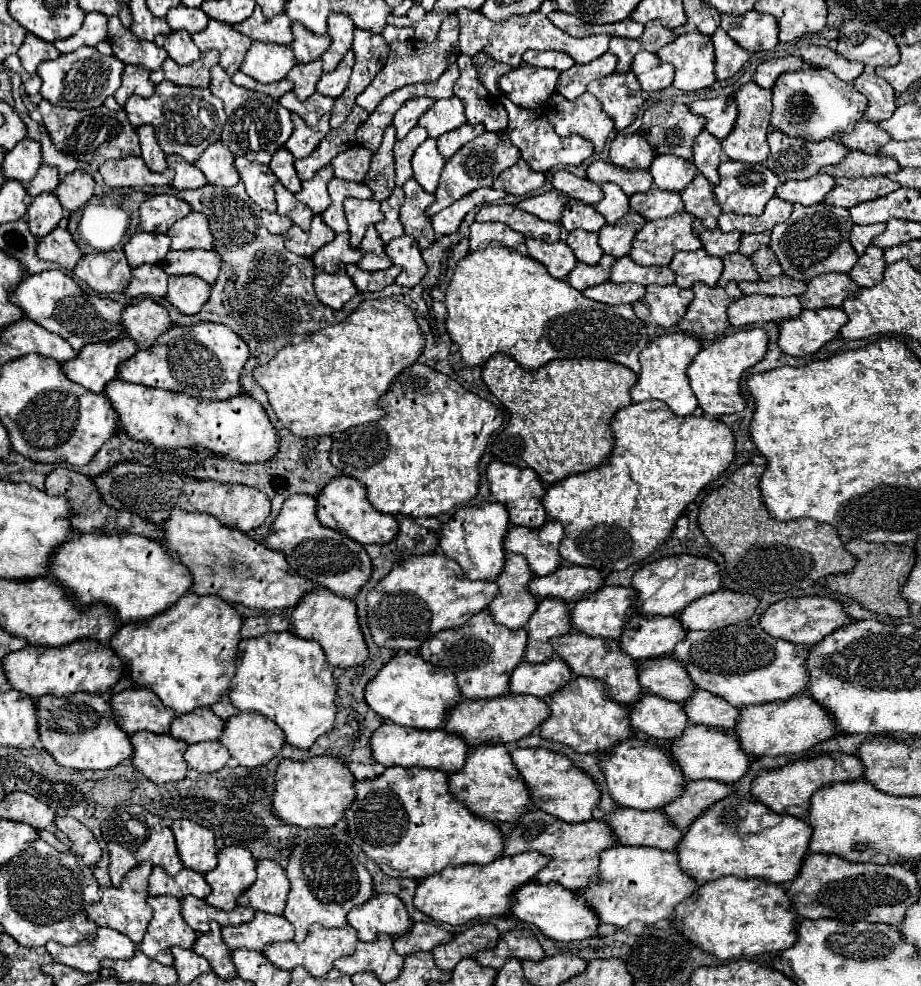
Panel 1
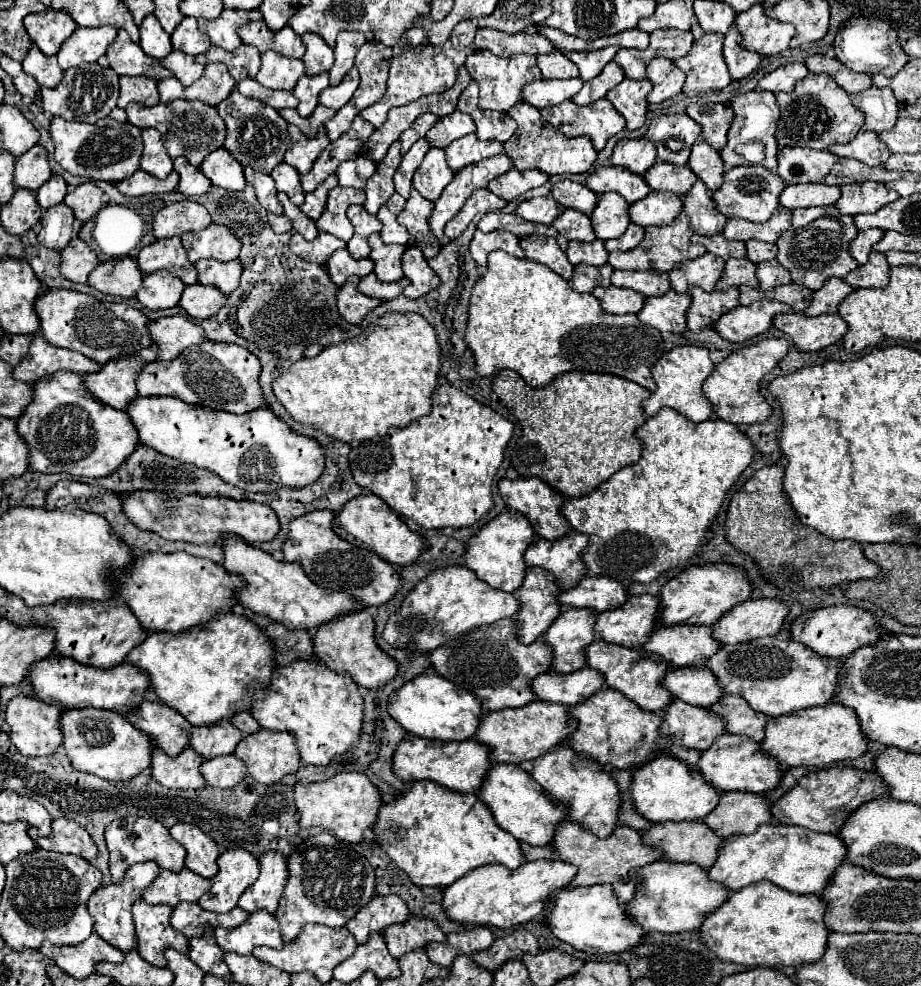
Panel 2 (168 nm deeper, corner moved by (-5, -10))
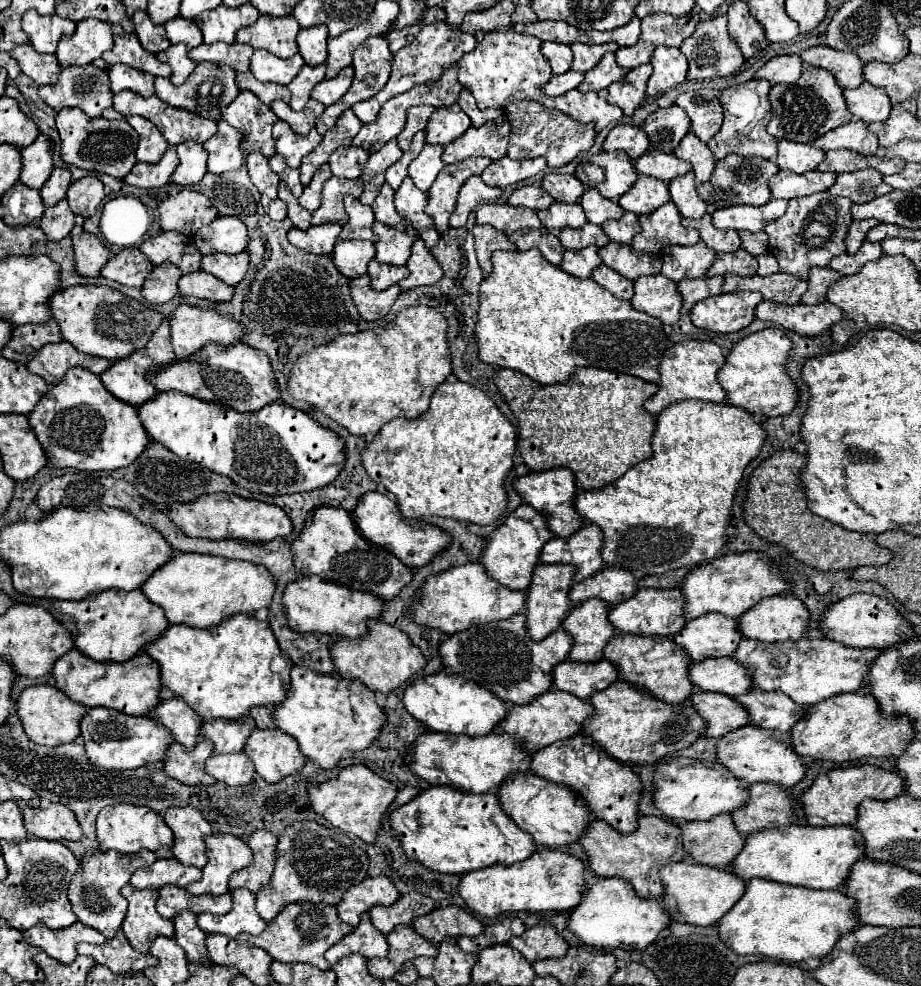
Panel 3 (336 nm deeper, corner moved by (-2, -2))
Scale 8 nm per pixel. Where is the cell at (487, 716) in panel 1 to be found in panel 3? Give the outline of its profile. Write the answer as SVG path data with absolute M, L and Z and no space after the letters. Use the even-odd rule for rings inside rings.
M554 689L544 695L538 695L534 701L526 703L526 705L510 707L508 717L504 721L500 721L500 729L508 735L514 735L518 741L526 741L526 749L530 753L536 753L556 741L562 741L562 739L568 739L568 737L580 733L584 721L590 715L592 715L592 705L588 701L582 701L582 699L574 697L572 693Z

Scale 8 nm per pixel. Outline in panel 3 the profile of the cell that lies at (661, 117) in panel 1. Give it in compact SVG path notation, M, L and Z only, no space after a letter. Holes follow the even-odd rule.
M672 105L650 113L642 123L642 129L646 131L654 149L672 153L682 137L690 131L690 119L678 105Z

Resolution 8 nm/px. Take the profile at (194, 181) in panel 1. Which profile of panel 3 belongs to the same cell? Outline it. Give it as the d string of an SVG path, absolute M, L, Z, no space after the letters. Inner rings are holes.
M186 141L178 145L178 157L180 165L172 173L172 181L178 185L194 185L198 183L206 173L206 161L208 153L202 145L196 141Z

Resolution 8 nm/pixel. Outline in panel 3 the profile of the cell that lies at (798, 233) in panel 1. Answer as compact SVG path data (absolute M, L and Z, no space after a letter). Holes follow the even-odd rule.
M828 191L790 199L784 217L780 217L780 219L768 223L768 227L764 227L764 231L770 237L768 251L778 259L780 271L796 275L806 281L810 267L814 267L814 265L826 267L832 257L846 253L844 237L852 223L850 205L852 205L850 199L834 197Z

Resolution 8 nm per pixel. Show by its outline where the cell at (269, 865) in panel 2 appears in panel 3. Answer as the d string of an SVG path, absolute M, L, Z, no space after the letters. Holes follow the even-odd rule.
M254 831L248 835L248 847L254 853L252 865L236 871L230 879L230 889L236 887L246 887L252 893L256 893L264 883L270 881L272 871L274 871L274 861L276 861L276 835L268 831Z

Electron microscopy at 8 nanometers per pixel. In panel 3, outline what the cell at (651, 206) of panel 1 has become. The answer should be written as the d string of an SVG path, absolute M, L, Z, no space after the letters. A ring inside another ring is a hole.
M640 175L636 179L636 183L630 187L630 191L620 197L618 205L624 211L644 215L644 213L656 211L658 207L662 207L668 201L670 201L670 191L660 179Z

